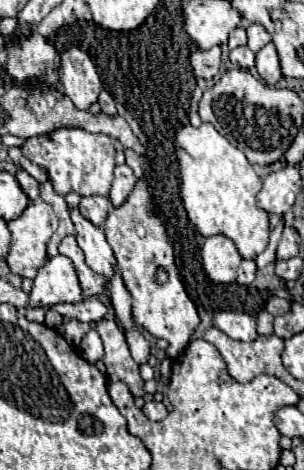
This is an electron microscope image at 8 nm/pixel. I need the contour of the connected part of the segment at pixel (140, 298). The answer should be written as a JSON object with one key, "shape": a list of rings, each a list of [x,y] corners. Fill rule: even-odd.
{"shape":[[[126,150],[124,154],[126,154],[126,164],[138,176],[138,184],[134,186],[128,200],[122,206],[114,208],[112,214],[108,214],[108,220],[104,224],[106,240],[114,250],[118,270],[124,278],[128,292],[132,294],[134,322],[138,326],[142,326],[144,330],[148,330],[152,336],[168,340],[170,346],[168,346],[166,354],[170,358],[176,358],[188,346],[188,340],[190,340],[192,332],[196,330],[196,326],[200,324],[200,318],[198,318],[194,302],[188,298],[188,294],[178,278],[178,270],[174,264],[174,248],[168,242],[166,226],[158,216],[154,216],[150,212],[150,204],[152,204],[150,186],[142,178],[142,166],[138,162],[138,154],[134,150]],[[158,268],[164,268],[168,274],[168,280],[162,284],[156,280]]]}

